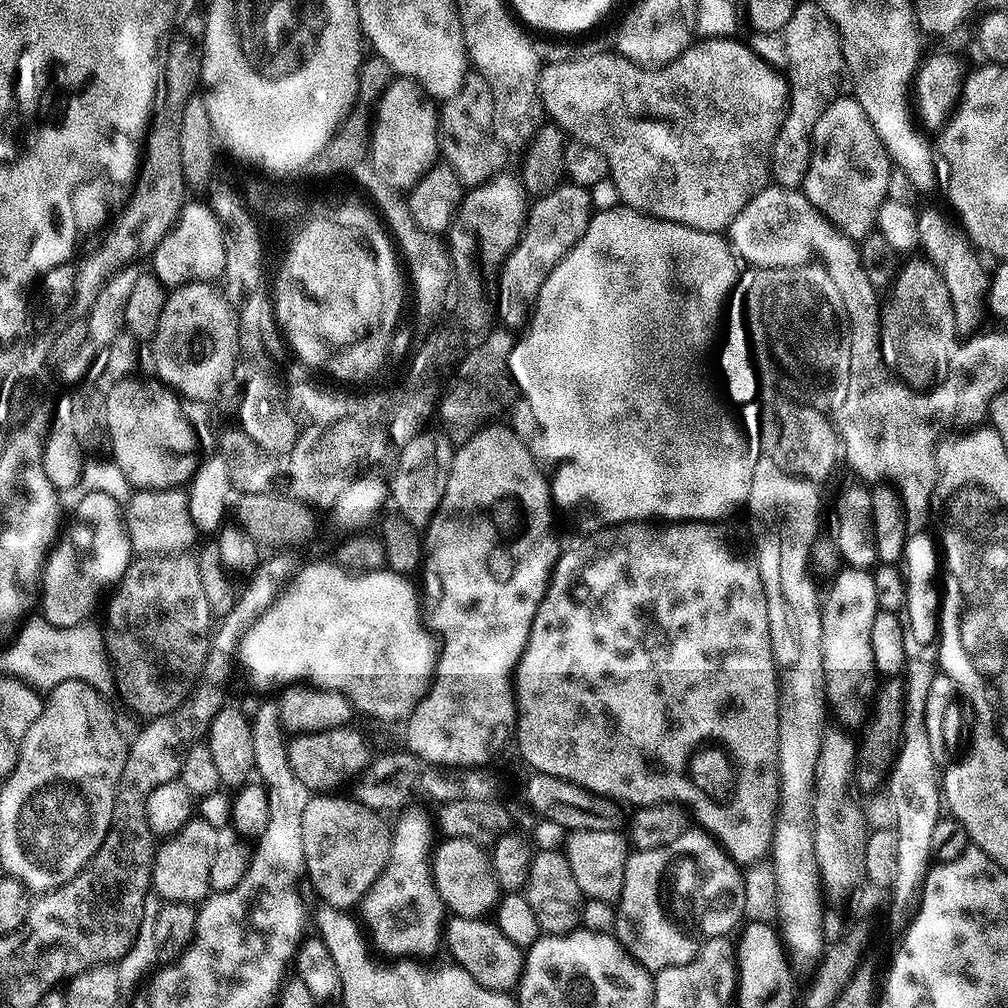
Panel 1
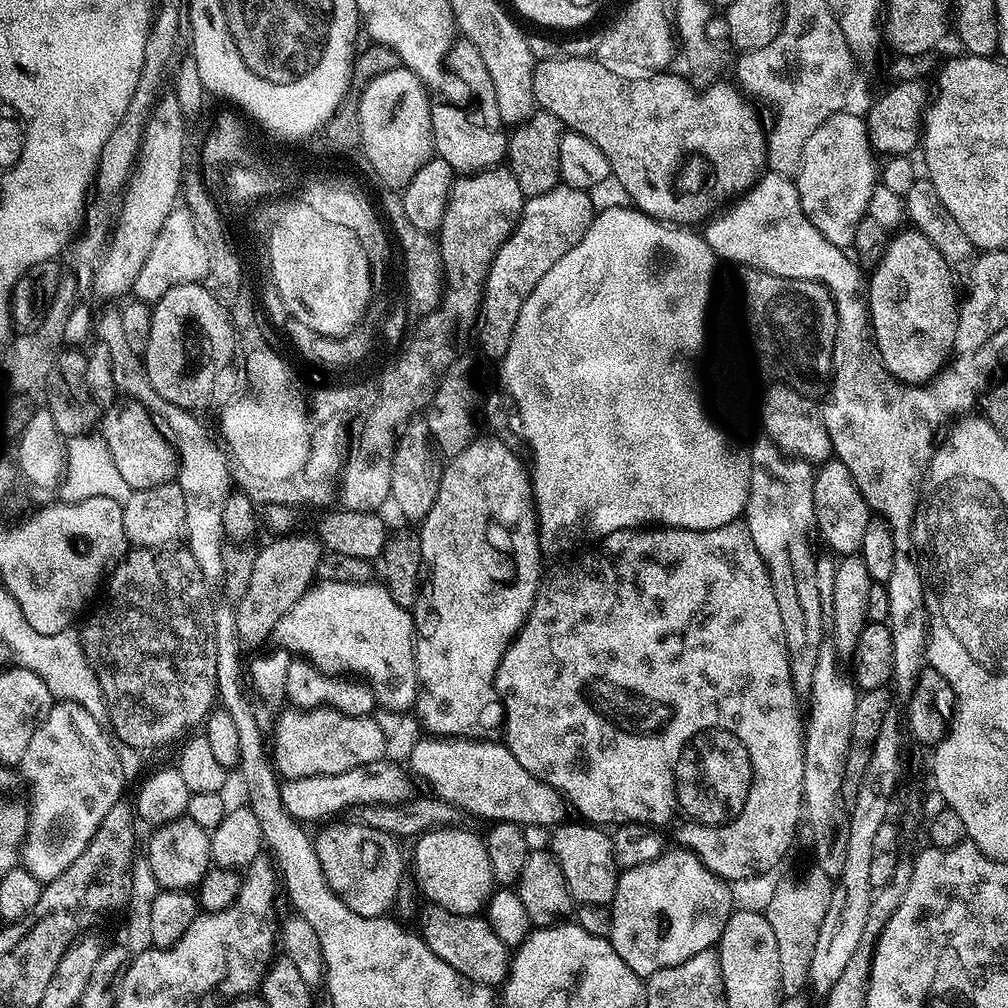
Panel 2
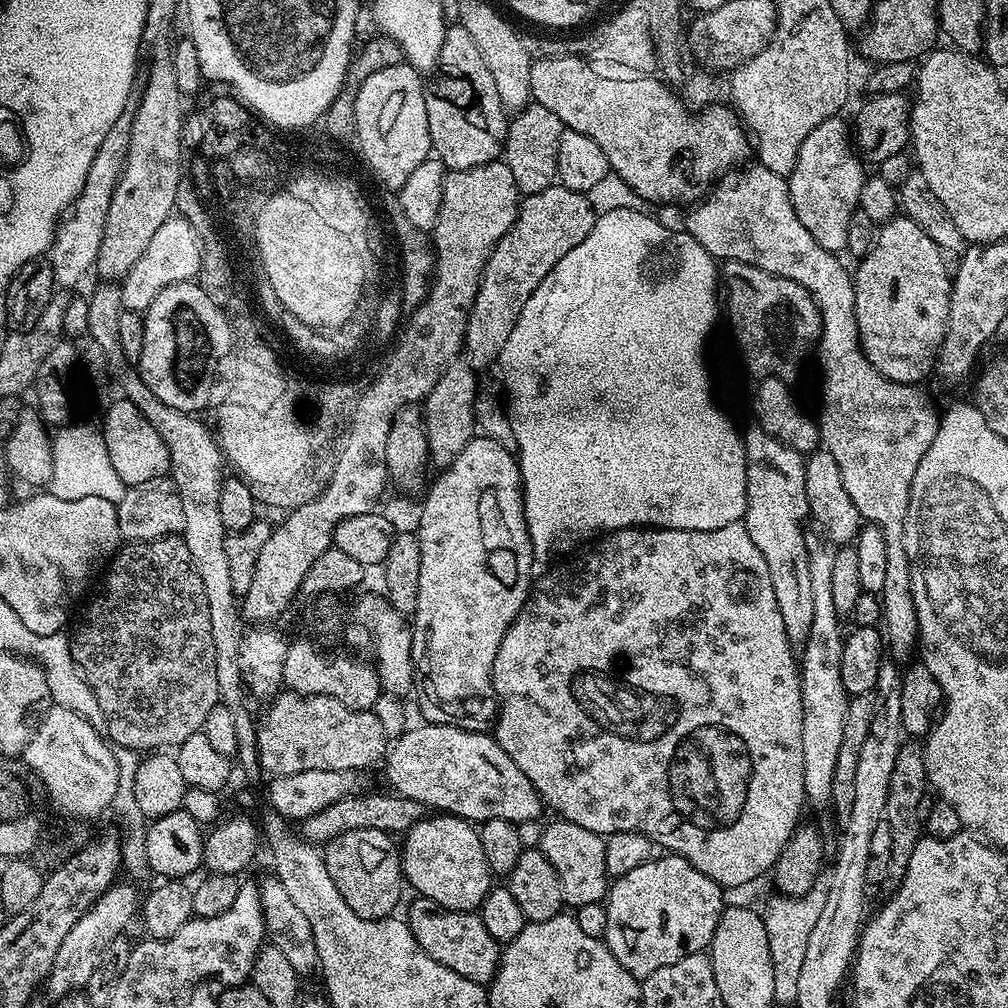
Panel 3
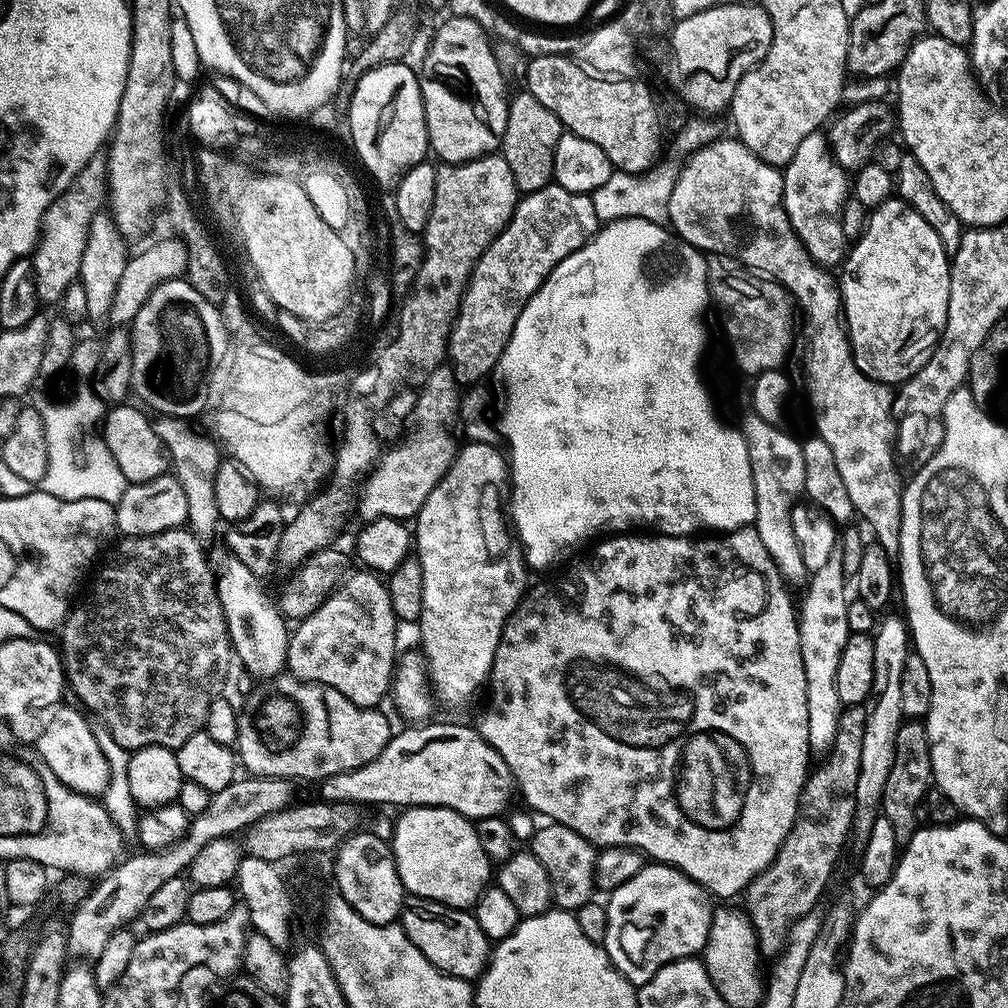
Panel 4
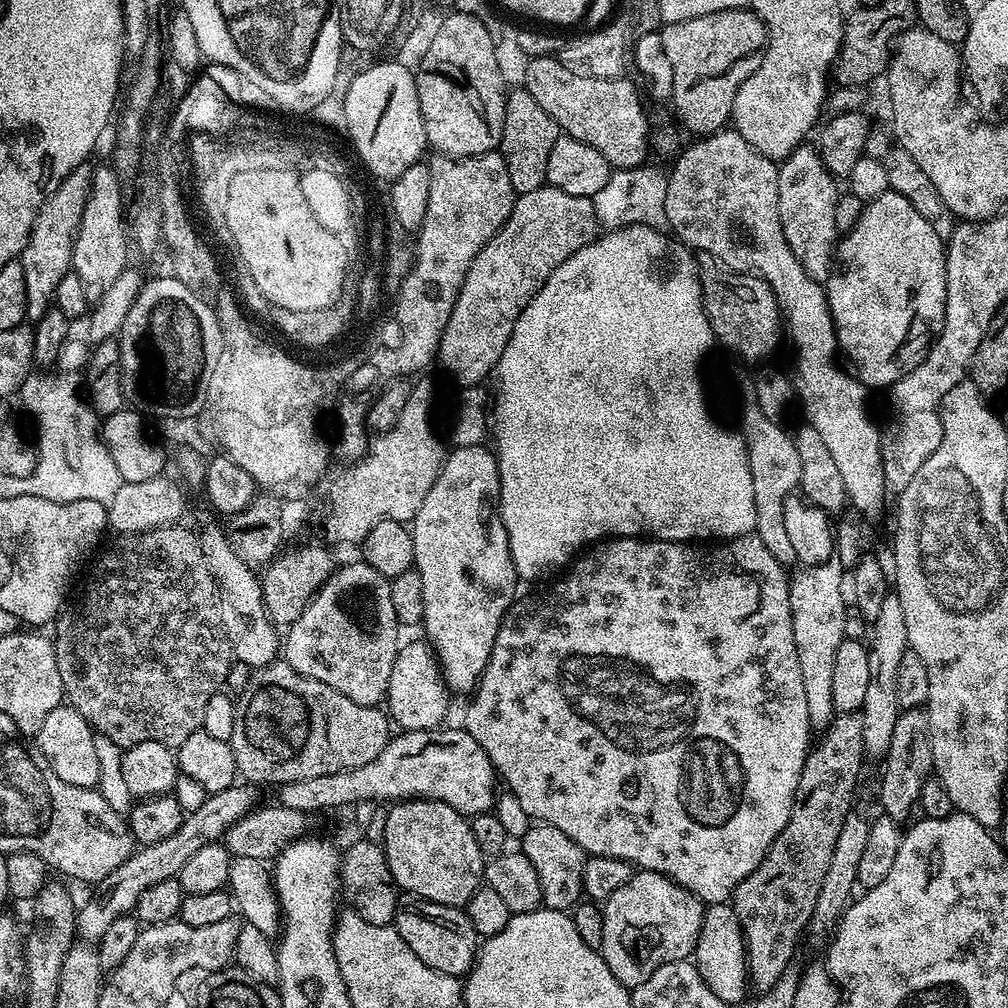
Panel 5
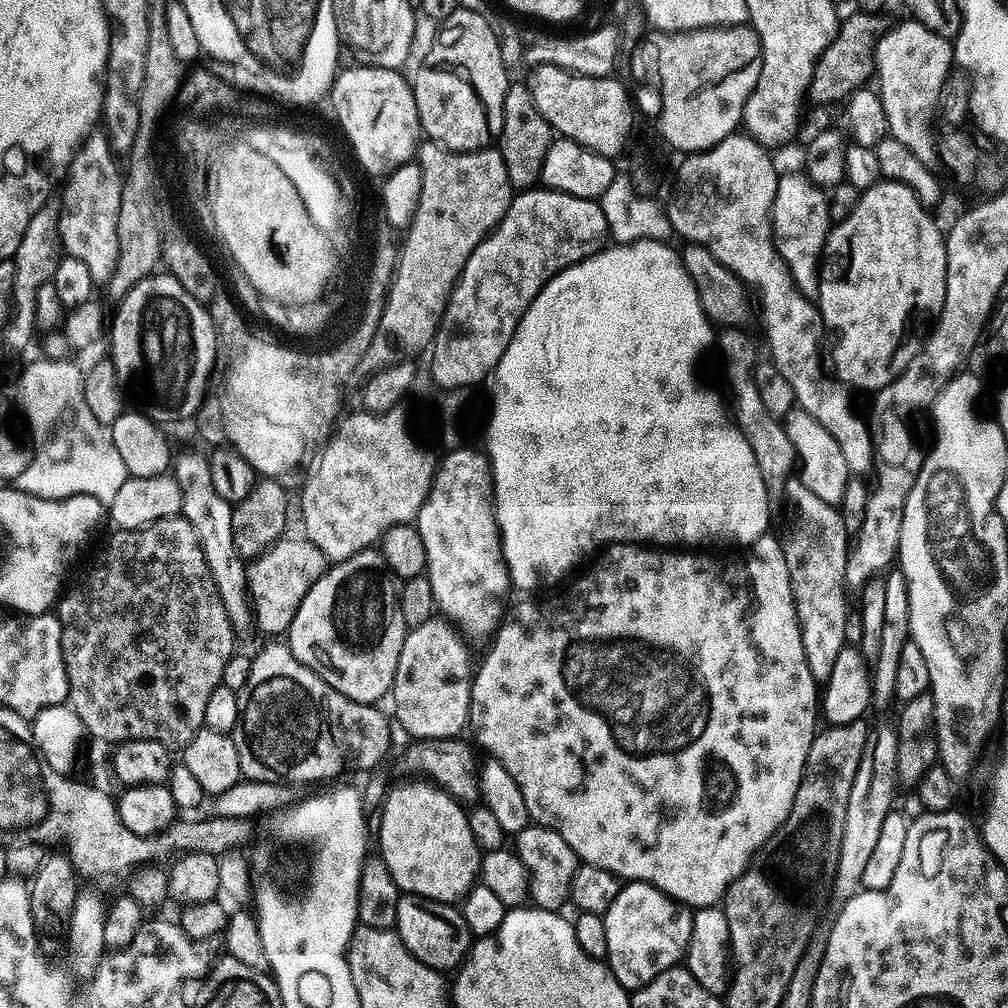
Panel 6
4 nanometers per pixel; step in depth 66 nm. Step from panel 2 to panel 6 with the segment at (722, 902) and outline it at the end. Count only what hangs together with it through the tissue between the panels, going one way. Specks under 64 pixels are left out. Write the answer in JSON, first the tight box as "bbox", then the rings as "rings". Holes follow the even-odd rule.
{"bbox":[604,880,693,988],"rings":[[[641,880],[625,883],[618,898],[604,913],[606,926],[606,963],[623,988],[646,986],[662,970],[675,968],[685,959],[692,933],[693,909],[681,906],[653,884]]]}

